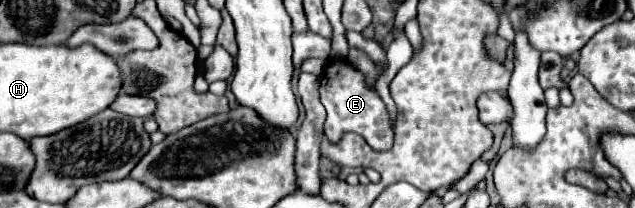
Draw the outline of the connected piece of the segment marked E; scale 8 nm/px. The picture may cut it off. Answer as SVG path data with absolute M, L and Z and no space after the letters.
M331 59L321 75L321 103L327 109L327 121L325 121L325 135L331 139L331 143L337 143L345 131L353 131L361 135L373 149L385 151L393 145L393 129L389 121L389 111L383 99L373 91L365 75L351 67L347 61Z

